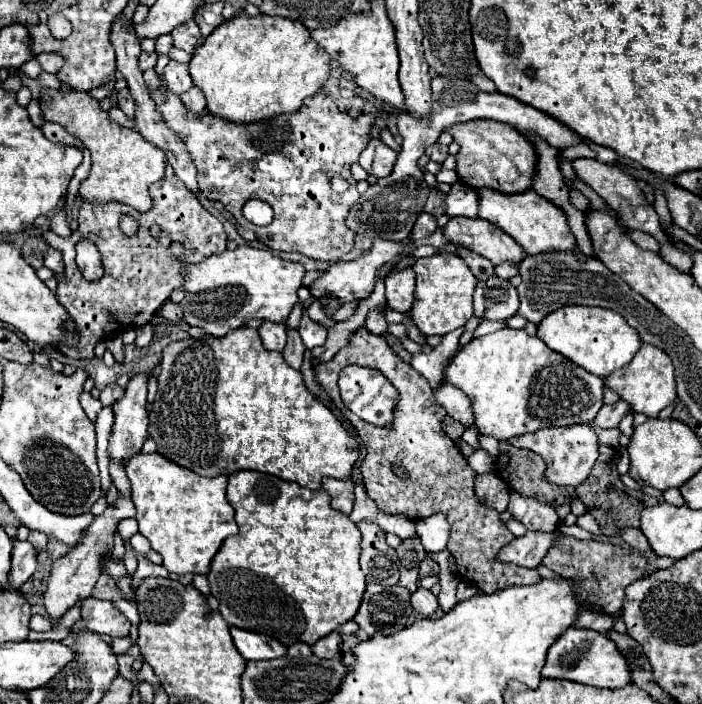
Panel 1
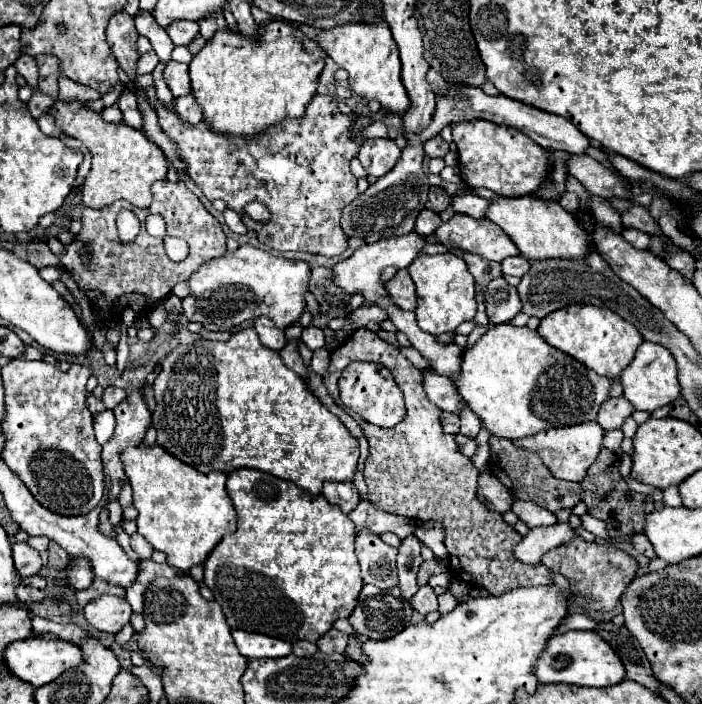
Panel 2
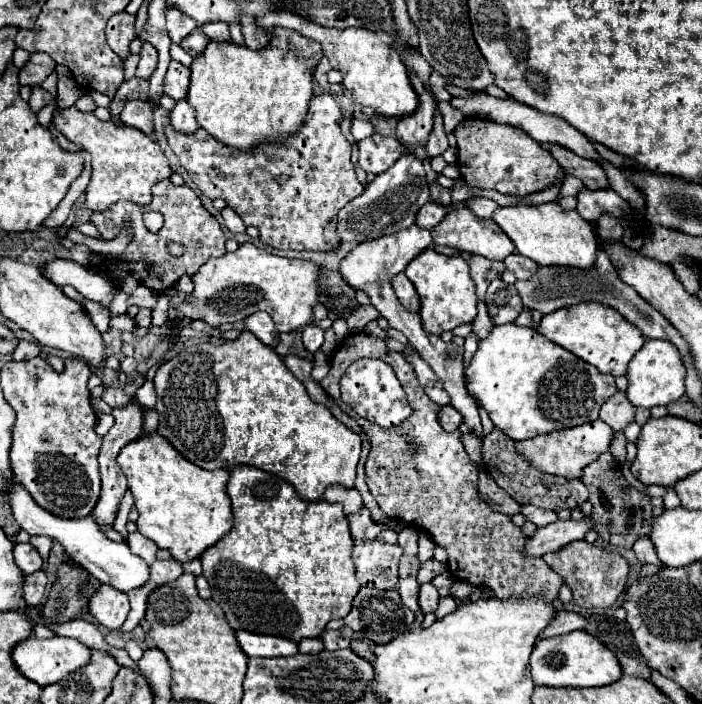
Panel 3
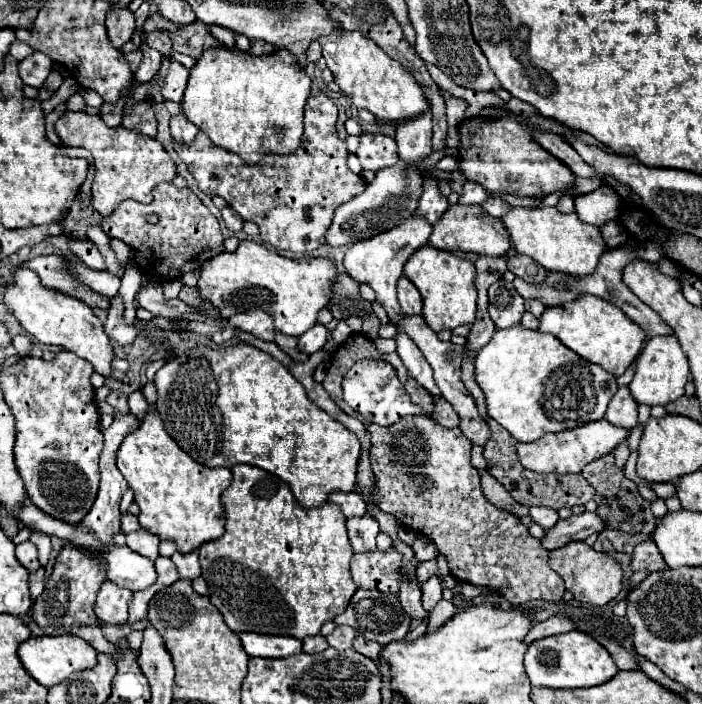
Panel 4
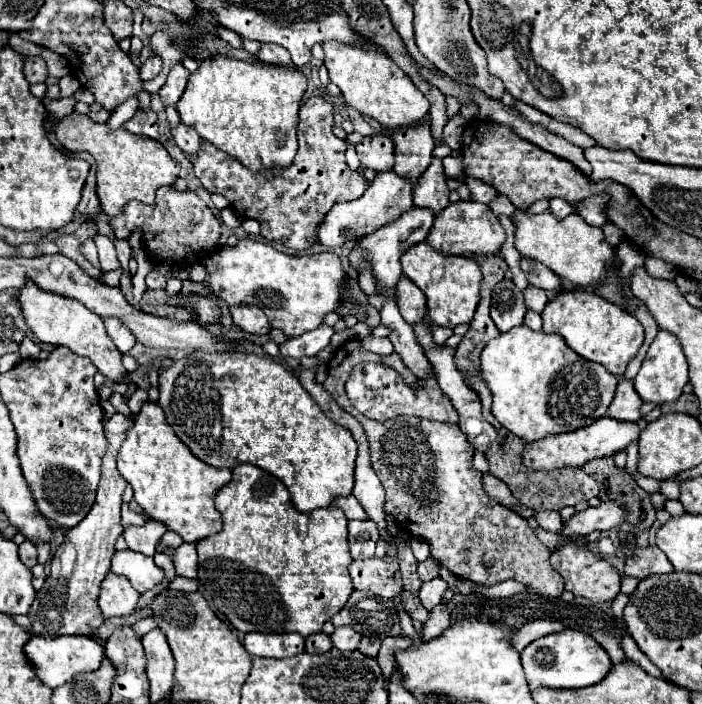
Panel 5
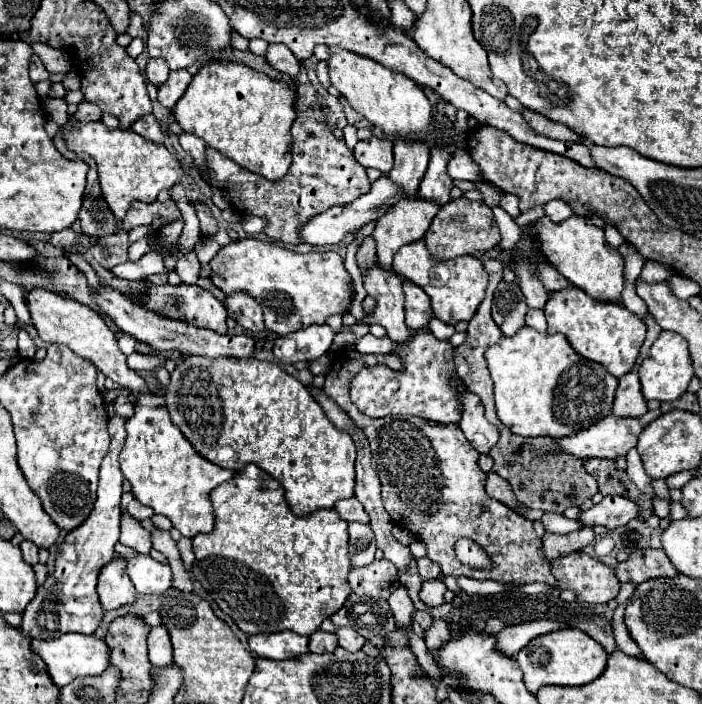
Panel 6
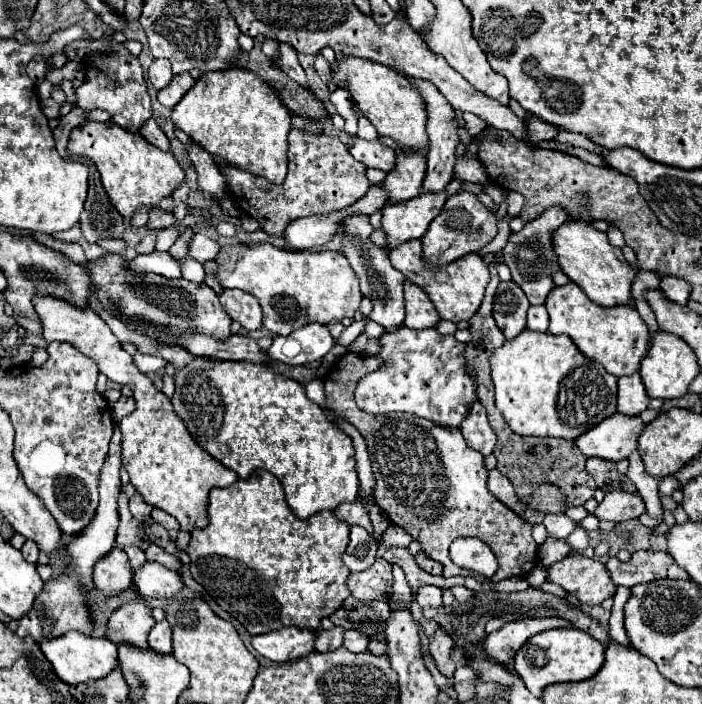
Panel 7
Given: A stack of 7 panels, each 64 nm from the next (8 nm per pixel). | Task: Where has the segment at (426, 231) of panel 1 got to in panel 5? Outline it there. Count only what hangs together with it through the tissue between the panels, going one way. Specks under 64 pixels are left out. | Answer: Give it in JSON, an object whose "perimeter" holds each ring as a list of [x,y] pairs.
{"perimeter":[[[434,158],[428,170],[420,176],[414,190],[414,204],[418,208],[428,208],[438,216],[450,202],[448,202],[448,188],[442,170],[442,160]]]}

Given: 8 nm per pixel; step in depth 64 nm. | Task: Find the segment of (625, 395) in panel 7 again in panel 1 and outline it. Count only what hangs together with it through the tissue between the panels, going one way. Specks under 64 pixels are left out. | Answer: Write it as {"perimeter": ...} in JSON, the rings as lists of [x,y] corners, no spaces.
{"perimeter":[[[618,400],[616,404],[606,404],[600,408],[600,412],[596,414],[594,422],[600,428],[618,428],[622,416],[630,410],[630,406],[624,400]]]}

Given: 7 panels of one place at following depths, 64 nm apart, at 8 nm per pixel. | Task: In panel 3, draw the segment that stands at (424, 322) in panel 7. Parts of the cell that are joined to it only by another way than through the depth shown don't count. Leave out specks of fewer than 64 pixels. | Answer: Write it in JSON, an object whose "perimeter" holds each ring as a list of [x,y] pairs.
{"perimeter":[[[400,272],[398,276],[392,278],[392,288],[400,300],[400,304],[404,308],[408,308],[410,312],[418,312],[420,310],[420,300],[418,300],[418,294],[416,294],[416,288],[414,284],[406,278],[404,272]]]}

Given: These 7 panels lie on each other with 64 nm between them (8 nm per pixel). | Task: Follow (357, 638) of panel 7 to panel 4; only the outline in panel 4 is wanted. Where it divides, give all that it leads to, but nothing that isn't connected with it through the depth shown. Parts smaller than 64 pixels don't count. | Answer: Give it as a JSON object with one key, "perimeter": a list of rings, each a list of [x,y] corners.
{"perimeter":[[[338,626],[332,634],[326,636],[326,642],[336,648],[336,650],[346,650],[346,648],[352,648],[352,642],[354,642],[354,636],[356,632],[348,626]]]}

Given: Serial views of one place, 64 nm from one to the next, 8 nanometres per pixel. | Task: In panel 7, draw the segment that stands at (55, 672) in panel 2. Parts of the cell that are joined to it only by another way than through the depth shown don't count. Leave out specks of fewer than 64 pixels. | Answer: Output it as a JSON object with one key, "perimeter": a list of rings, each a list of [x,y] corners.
{"perimeter":[[[68,632],[68,634],[64,634],[60,638],[52,638],[48,642],[44,640],[44,644],[40,644],[40,650],[44,652],[46,660],[52,664],[56,676],[60,680],[64,680],[66,684],[80,684],[80,682],[104,678],[110,670],[114,670],[118,666],[116,646],[110,640],[86,636],[80,632]]]}

